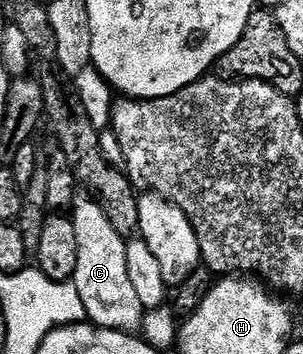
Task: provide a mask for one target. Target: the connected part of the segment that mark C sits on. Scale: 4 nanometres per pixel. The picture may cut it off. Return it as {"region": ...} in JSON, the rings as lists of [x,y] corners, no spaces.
{"region":[[[83,195],[76,200],[73,220],[77,231],[77,271],[73,283],[77,287],[77,295],[81,295],[81,303],[85,303],[87,321],[101,329],[117,329],[120,333],[134,334],[142,326],[145,310],[129,279],[129,263],[125,263],[127,241],[120,233],[113,231],[113,223],[109,223],[105,211],[101,211],[101,207],[90,196]]]}

